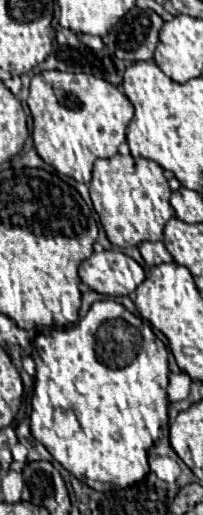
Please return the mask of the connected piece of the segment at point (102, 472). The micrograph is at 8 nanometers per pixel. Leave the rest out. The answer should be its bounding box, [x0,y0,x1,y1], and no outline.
[30,300,168,492]

